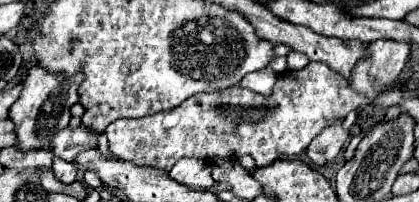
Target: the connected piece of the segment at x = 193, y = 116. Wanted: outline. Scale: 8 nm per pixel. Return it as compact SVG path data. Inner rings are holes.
M309 62L301 70L281 72L269 96L241 86L233 86L213 94L195 94L181 106L161 114L151 114L145 118L121 118L109 124L105 134L109 140L109 150L115 156L143 166L155 166L167 172L179 158L185 156L211 160L215 156L239 158L243 154L249 154L253 156L257 166L267 166L277 158L297 156L317 134L321 134L325 126L329 126L329 122L345 118L353 108L359 108L365 102L365 98L349 88L347 80L341 74L337 74L323 62ZM227 104L253 108L255 114L245 120L237 120L235 116L225 118L223 114L217 114L217 108Z

